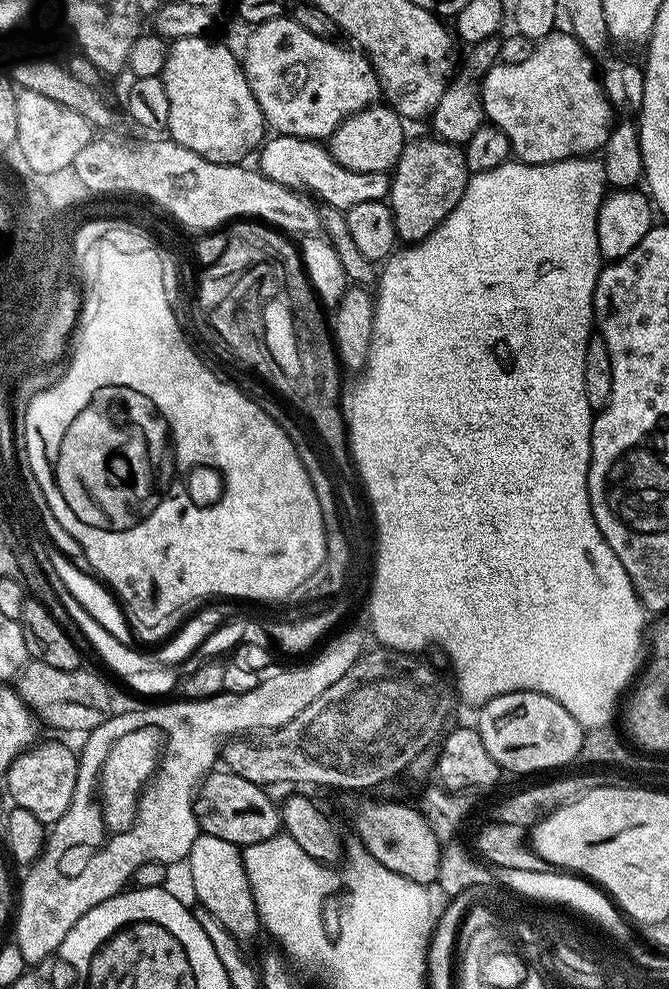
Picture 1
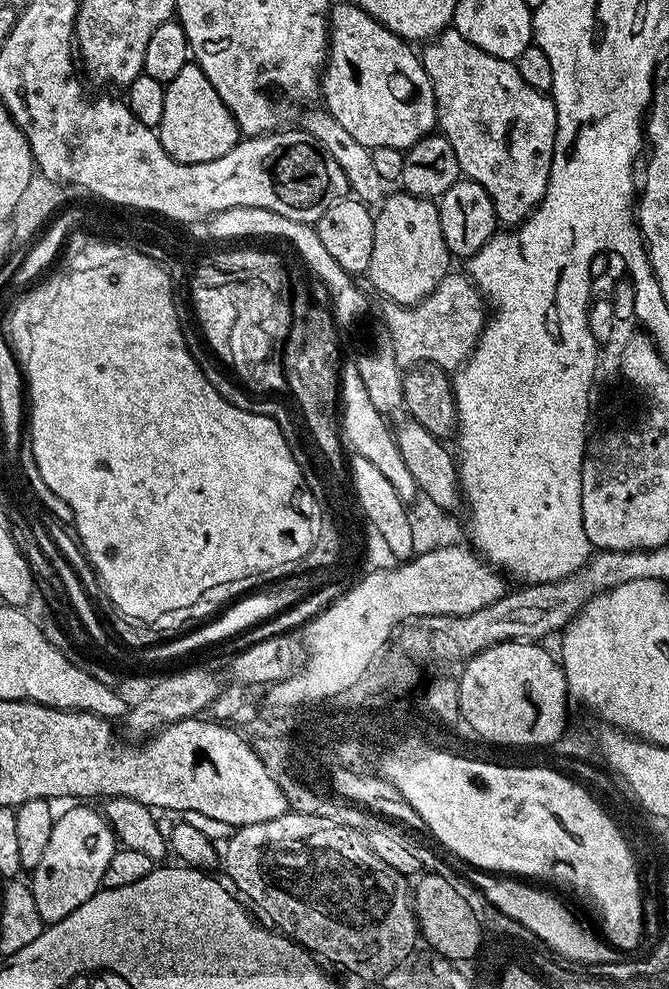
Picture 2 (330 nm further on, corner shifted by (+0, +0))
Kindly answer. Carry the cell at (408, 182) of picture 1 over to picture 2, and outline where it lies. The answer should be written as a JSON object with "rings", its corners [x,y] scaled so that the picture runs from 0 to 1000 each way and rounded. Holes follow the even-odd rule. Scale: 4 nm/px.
{"rings":[[[602,192],[575,197],[561,211],[559,253],[547,282],[587,307],[623,307],[644,297],[677,270],[679,260],[661,241],[661,220],[650,201]]]}

